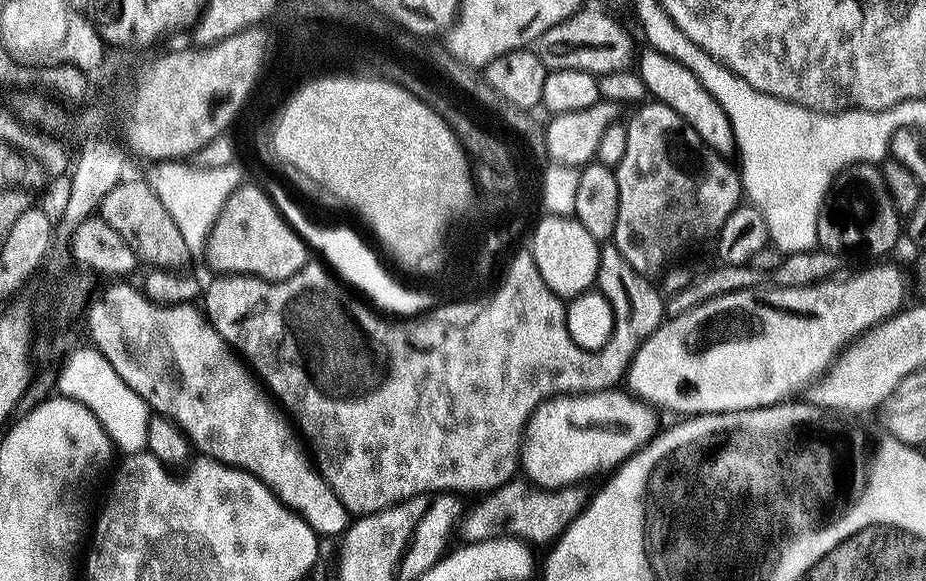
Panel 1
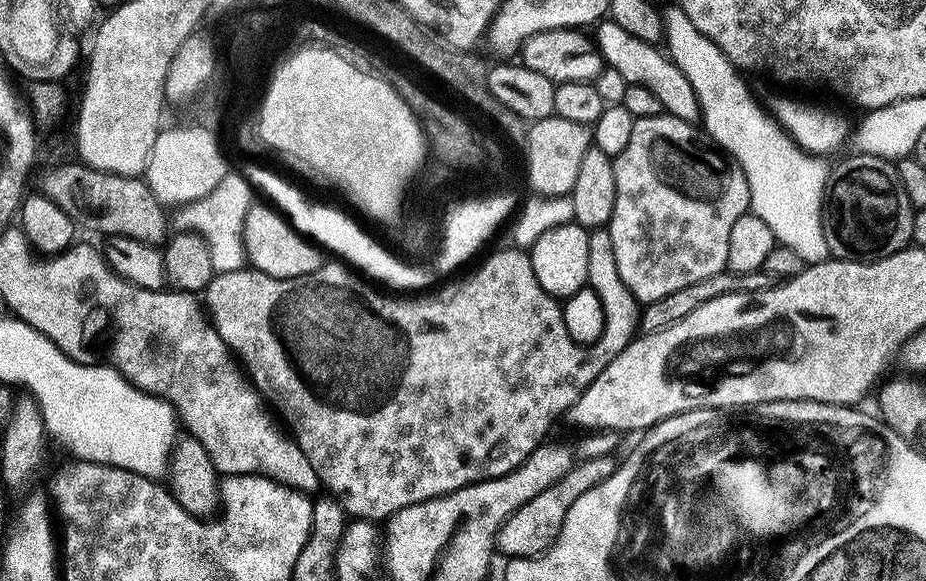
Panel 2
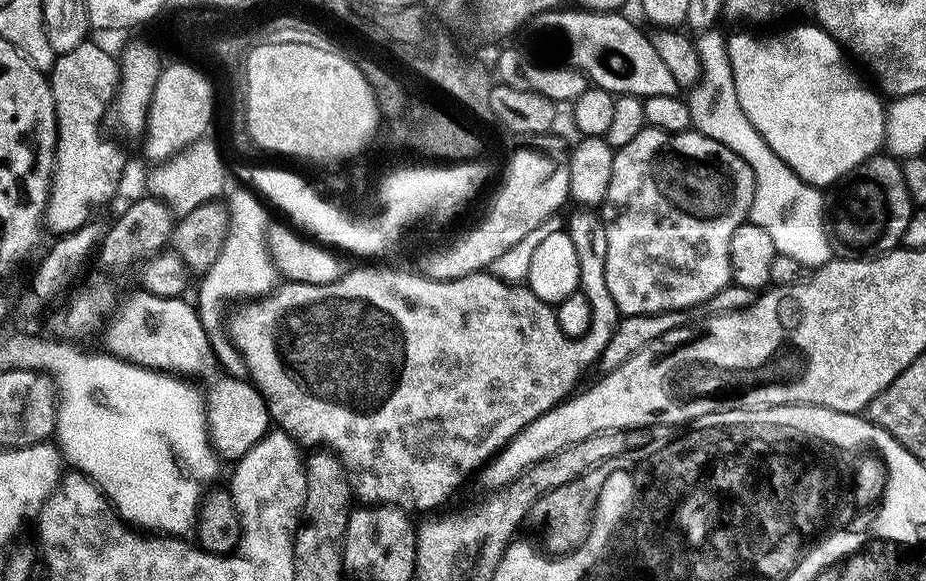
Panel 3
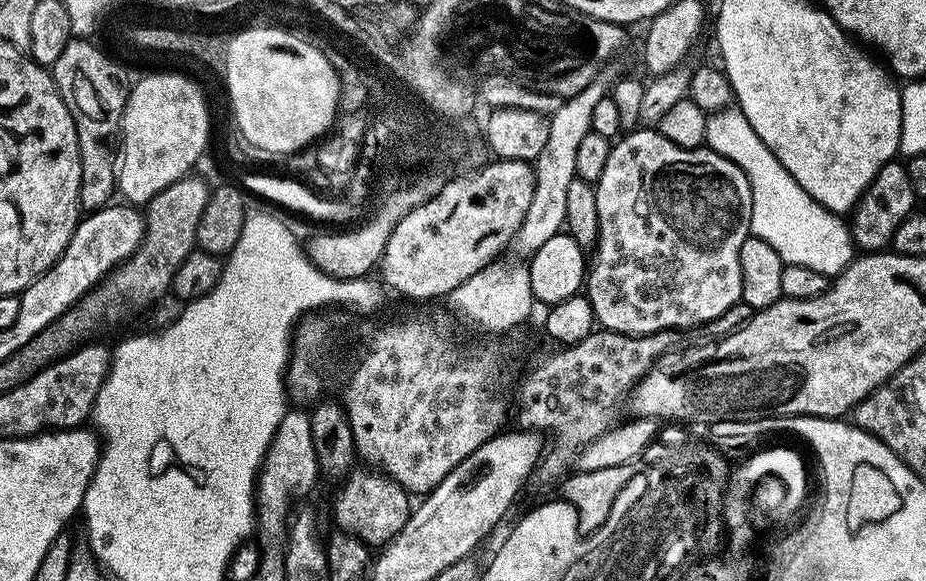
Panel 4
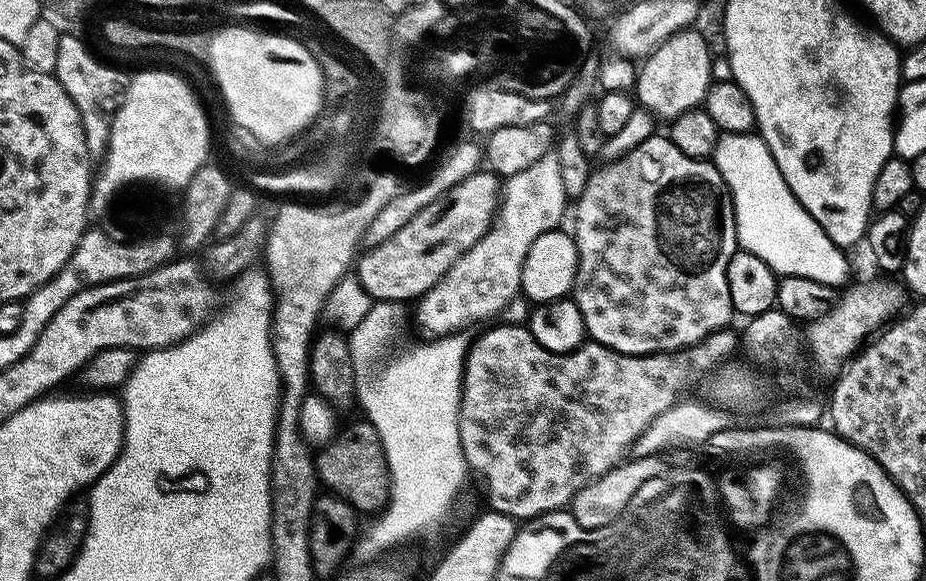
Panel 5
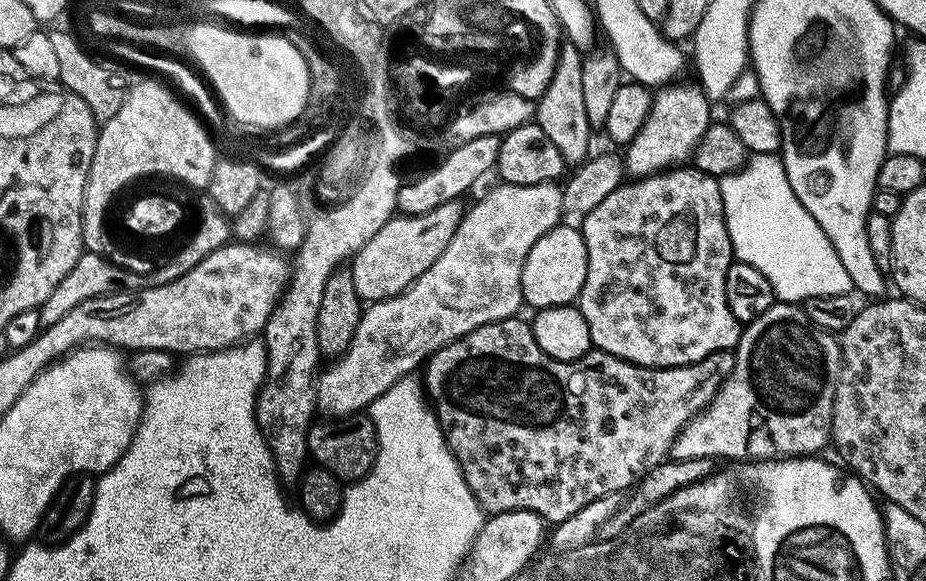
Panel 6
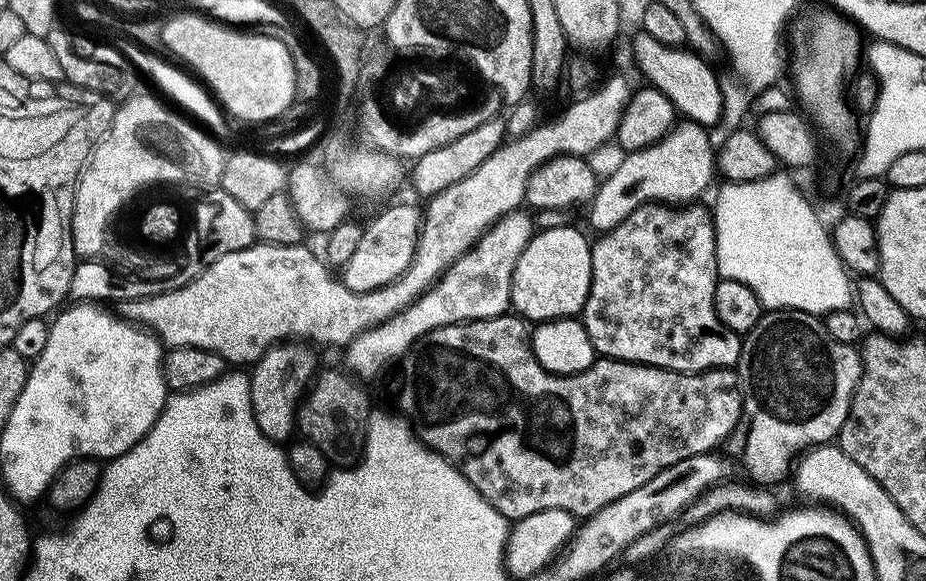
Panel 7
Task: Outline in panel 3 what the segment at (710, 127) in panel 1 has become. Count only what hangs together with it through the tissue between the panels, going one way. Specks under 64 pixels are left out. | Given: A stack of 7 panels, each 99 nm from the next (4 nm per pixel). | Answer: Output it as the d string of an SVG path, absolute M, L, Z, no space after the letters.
M556 10L556 24L564 24L564 32L576 44L576 69L583 72L595 87L613 96L634 96L644 100L655 96L676 96L678 87L661 55L655 50L649 33L631 24L624 14L616 12L566 12Z

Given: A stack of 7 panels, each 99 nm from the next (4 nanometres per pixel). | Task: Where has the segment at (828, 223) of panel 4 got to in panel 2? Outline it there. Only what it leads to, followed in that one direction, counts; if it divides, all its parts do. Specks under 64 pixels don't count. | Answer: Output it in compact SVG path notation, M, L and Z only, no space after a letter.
M672 6L672 8L664 8L662 13L664 40L666 45L668 44L667 55L676 63L678 70L682 70L682 74L686 74L696 95L696 101L700 103L703 131L710 137L711 143L717 149L727 153L733 161L736 159L740 163L740 168L744 171L741 172L743 179L748 181L751 211L758 218L762 218L762 222L766 222L766 226L770 226L770 230L781 245L800 255L804 259L805 265L823 264L830 256L828 243L824 237L824 191L828 189L829 165L824 165L827 163L823 159L817 158L797 146L792 137L776 123L775 119L769 113L767 116L756 105L756 100L748 90L747 82L744 81L747 79L728 61L726 54L722 54L722 50L718 50L718 46L714 46L714 42L710 42L710 38L706 38L706 34L701 34L695 28L694 22L690 22L690 18L686 18L684 10L678 6Z

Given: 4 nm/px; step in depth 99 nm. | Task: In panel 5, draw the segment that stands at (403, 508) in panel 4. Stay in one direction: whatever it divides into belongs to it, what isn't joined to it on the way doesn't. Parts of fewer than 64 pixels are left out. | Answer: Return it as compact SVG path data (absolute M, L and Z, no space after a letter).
M369 422L352 424L339 433L338 439L325 444L315 457L316 475L329 493L340 496L357 513L374 512L380 514L389 504L389 474L387 456L378 430Z

